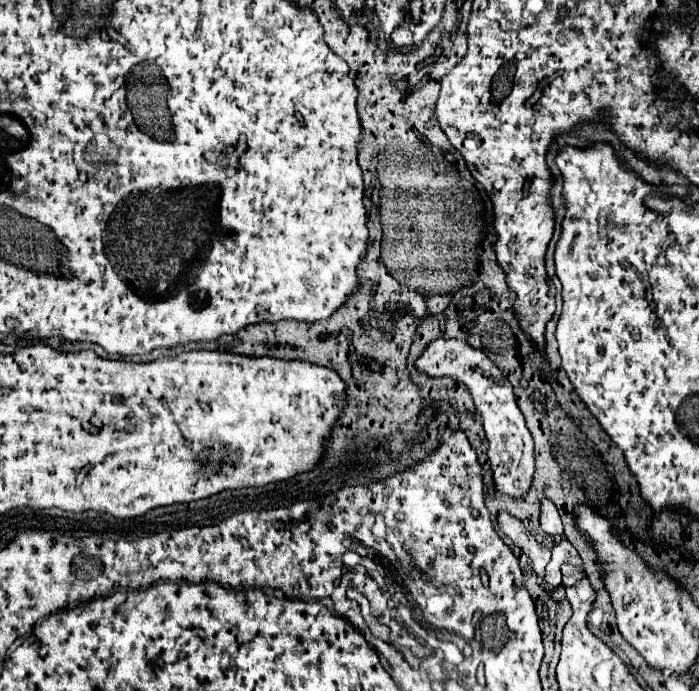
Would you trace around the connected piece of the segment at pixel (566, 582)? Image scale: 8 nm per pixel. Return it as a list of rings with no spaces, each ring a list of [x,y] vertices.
[[[563,564],[561,572],[563,572],[563,586],[573,586],[579,580],[585,578],[585,570],[577,568],[577,566],[571,566],[571,564]]]

